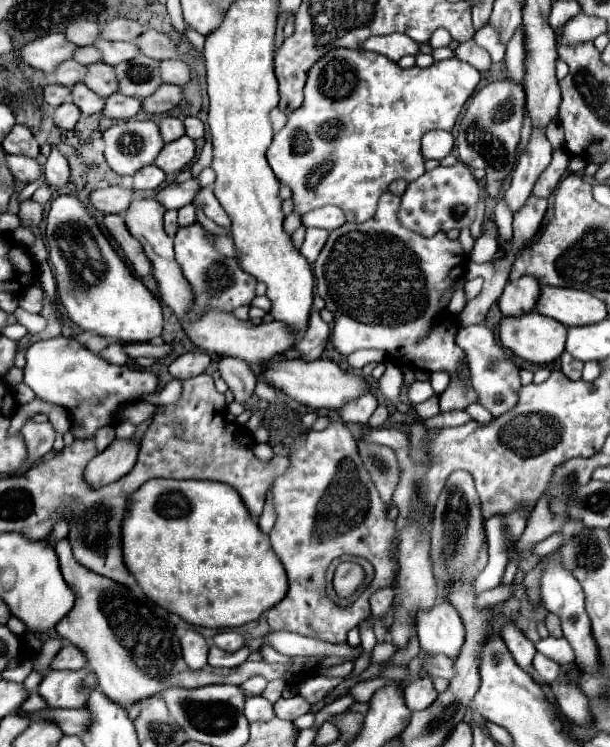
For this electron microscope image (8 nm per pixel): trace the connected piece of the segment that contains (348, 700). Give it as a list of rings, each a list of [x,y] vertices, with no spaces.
[[[347,693],[347,695],[341,695],[339,699],[335,699],[333,703],[325,705],[323,709],[319,709],[319,713],[315,713],[313,729],[319,729],[329,717],[333,717],[333,715],[337,715],[337,713],[345,713],[345,711],[349,711],[349,707],[351,707],[353,703],[355,703],[355,697],[353,697],[351,693]]]

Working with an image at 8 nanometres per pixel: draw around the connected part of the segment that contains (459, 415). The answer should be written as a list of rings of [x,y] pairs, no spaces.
[[[449,411],[449,413],[439,413],[433,419],[427,419],[427,425],[431,427],[457,427],[471,421],[471,417],[465,411]]]

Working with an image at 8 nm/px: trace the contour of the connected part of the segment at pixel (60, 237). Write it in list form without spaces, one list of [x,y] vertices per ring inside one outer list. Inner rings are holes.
[[[75,195],[53,199],[47,215],[49,261],[57,279],[59,299],[67,317],[83,331],[97,331],[121,343],[145,343],[163,331],[159,299],[131,275],[131,269],[117,255],[91,211]]]

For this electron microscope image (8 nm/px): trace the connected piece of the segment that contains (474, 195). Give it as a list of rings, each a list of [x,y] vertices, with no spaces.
[[[461,161],[453,167],[437,167],[407,185],[407,191],[401,197],[399,221],[423,237],[433,237],[439,231],[469,227],[475,219],[479,189],[481,187],[475,181],[471,169]]]

